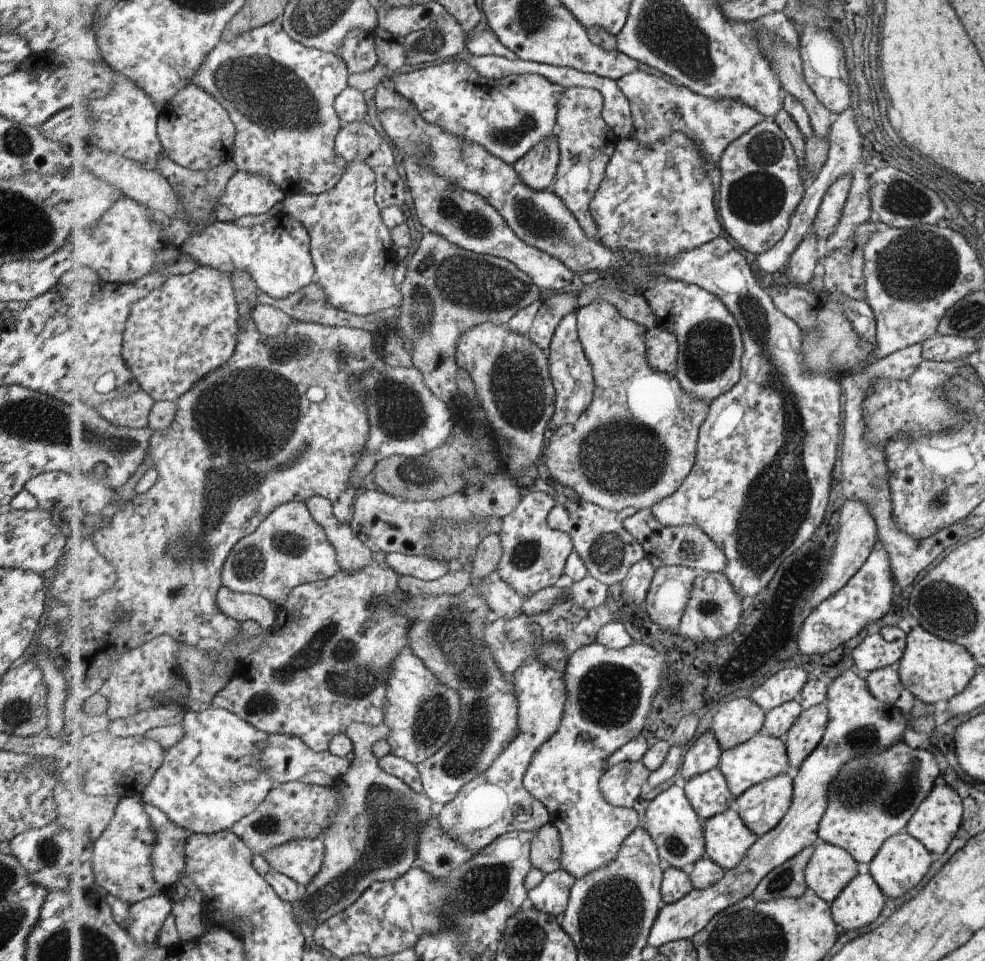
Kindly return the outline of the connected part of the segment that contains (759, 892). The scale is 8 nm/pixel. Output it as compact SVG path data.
M816 845L807 847L785 864L774 868L758 884L753 896L758 901L805 896L809 892L806 868L815 854L815 849Z

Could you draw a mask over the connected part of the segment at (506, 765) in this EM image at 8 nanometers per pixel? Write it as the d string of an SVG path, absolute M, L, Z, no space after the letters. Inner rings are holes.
M536 650L513 675L519 699L519 736L494 760L489 770L467 783L455 800L437 814L440 831L474 853L480 853L501 835L513 831L535 833L550 822L549 809L525 788L524 778L539 747L559 730L566 715L566 674L541 663Z

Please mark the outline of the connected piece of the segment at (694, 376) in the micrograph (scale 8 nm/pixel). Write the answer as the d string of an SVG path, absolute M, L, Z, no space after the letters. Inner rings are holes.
M666 278L657 279L643 293L659 318L659 325L673 332L679 343L676 377L685 392L700 401L714 401L729 392L742 379L742 360L746 352L742 328L730 308L715 293L696 284Z

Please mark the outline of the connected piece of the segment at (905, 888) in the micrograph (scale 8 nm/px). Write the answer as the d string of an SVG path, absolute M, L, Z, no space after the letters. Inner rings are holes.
M907 830L887 839L879 849L878 855L870 862L869 872L877 881L886 897L899 898L913 890L923 876L927 874L934 855Z

